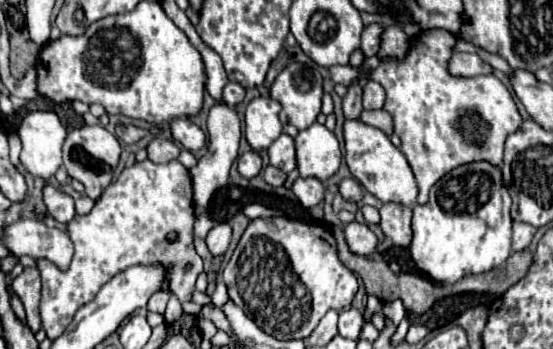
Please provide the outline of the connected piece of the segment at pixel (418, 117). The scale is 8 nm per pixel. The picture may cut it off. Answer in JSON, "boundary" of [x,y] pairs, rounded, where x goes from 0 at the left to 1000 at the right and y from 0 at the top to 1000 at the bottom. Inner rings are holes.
{"boundary":[[[774,86],[759,92],[741,132],[741,149],[731,172],[712,166],[691,166],[684,195],[673,201],[669,223],[687,235],[698,258],[698,298],[694,315],[709,327],[712,338],[712,378],[723,390],[731,436],[752,527],[756,527],[756,585],[774,579],[778,539],[817,481],[861,464],[861,458],[882,458],[893,476],[908,470],[908,436],[911,407],[919,384],[933,378],[944,355],[944,338],[937,327],[937,309],[915,258],[915,246],[890,212],[882,218],[857,218],[857,223],[821,223],[810,212],[810,166],[817,160],[817,132],[825,109],[821,97],[807,86]]]}

